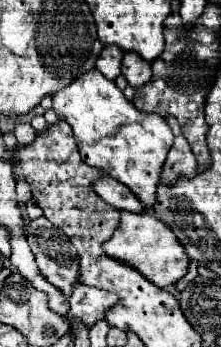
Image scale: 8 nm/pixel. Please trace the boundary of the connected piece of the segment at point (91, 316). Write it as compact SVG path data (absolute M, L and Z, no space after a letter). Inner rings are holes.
M75 285L73 295L69 297L71 311L67 317L79 319L87 329L91 329L97 321L105 319L107 309L115 307L119 303L119 297L115 293L87 287L87 285Z

